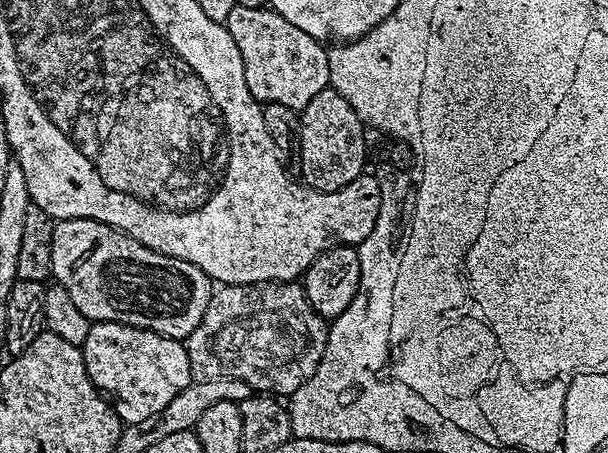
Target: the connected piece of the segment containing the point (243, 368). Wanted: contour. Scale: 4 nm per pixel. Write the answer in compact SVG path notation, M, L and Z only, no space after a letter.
M296 281L282 282L280 284L265 284L255 286L226 286L214 289L209 296L207 304L207 312L203 312L203 320L199 320L199 324L195 328L195 332L191 332L185 347L187 348L187 356L191 364L191 372L193 373L193 381L202 382L203 380L215 380L216 378L233 378L236 382L246 382L250 391L264 392L270 396L291 396L305 381L312 376L315 368L319 368L319 360L325 351L325 341L329 331L327 329L326 319L313 310L311 304L305 298L304 288Z

